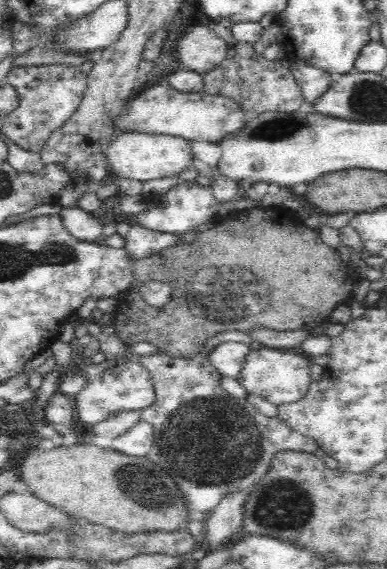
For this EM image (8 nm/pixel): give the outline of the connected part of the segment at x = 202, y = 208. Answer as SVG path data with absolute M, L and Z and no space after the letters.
M181 182L169 192L153 197L147 208L137 214L137 220L139 225L151 230L171 234L186 233L215 215L219 205L209 187L199 186L194 182Z

